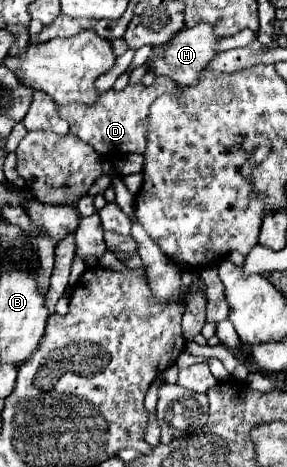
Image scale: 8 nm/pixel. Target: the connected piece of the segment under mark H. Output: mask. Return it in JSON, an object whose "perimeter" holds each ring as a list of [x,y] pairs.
{"perimeter":[[[202,23],[202,25],[190,27],[190,29],[184,27],[168,43],[152,47],[152,53],[150,53],[152,65],[150,65],[150,69],[156,75],[166,75],[166,77],[174,79],[180,85],[196,85],[198,77],[208,69],[210,61],[216,57],[214,45],[216,45],[216,35],[214,35],[210,25]]]}

